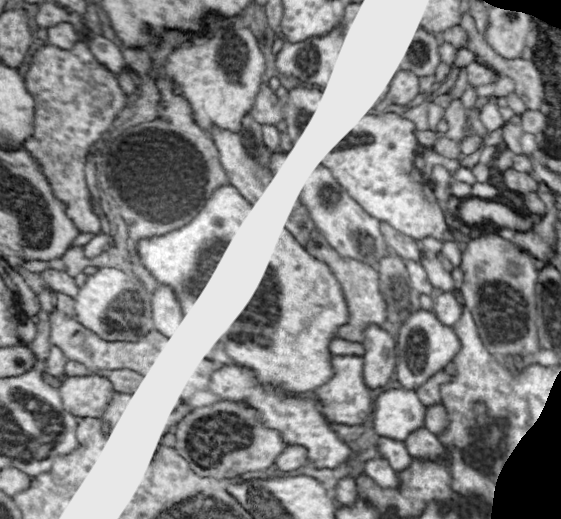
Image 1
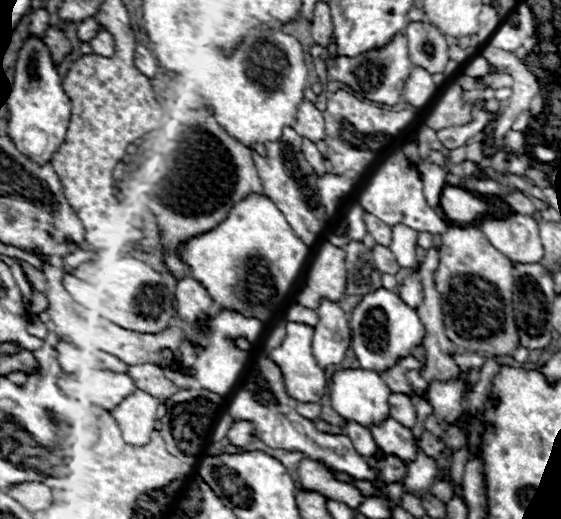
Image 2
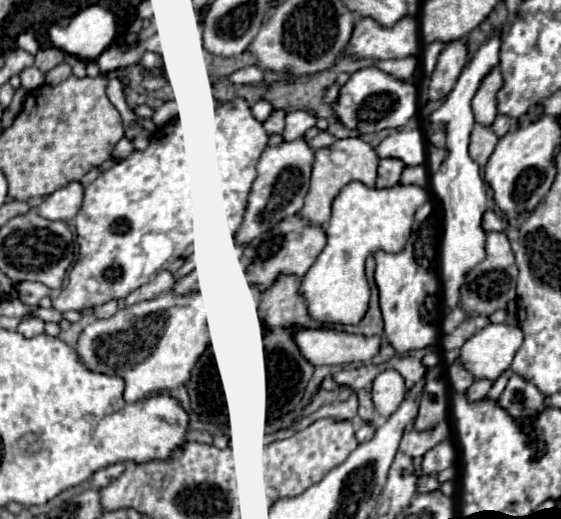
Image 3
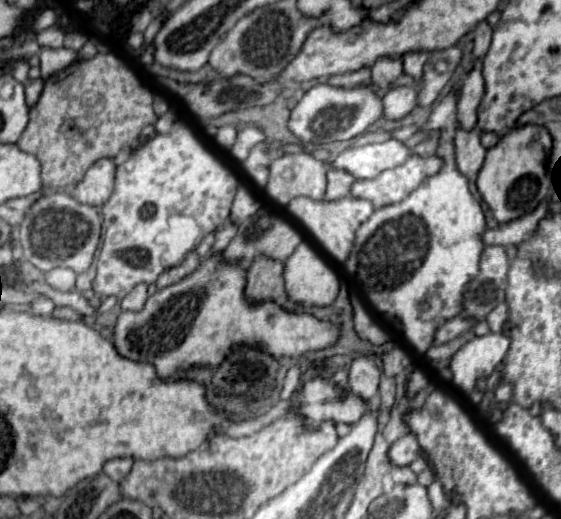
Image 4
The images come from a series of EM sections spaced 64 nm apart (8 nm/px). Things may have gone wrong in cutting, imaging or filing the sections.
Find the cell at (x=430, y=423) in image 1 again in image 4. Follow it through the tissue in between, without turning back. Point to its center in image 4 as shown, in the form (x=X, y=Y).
(x=385, y=71)

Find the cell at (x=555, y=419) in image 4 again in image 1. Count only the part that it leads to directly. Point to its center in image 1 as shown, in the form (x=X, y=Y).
(x=11, y=481)

